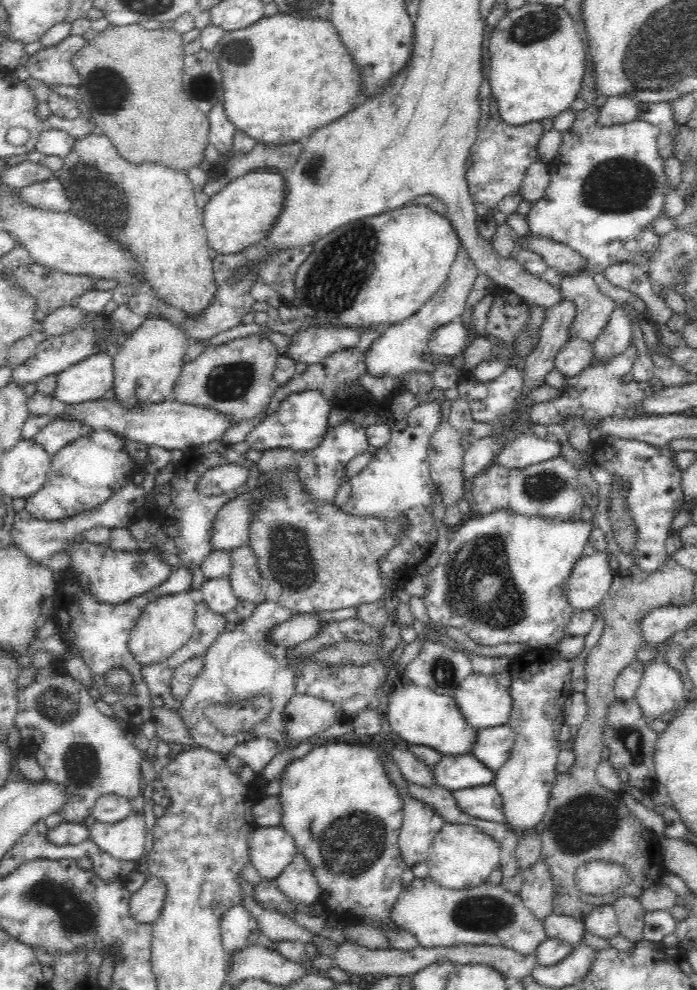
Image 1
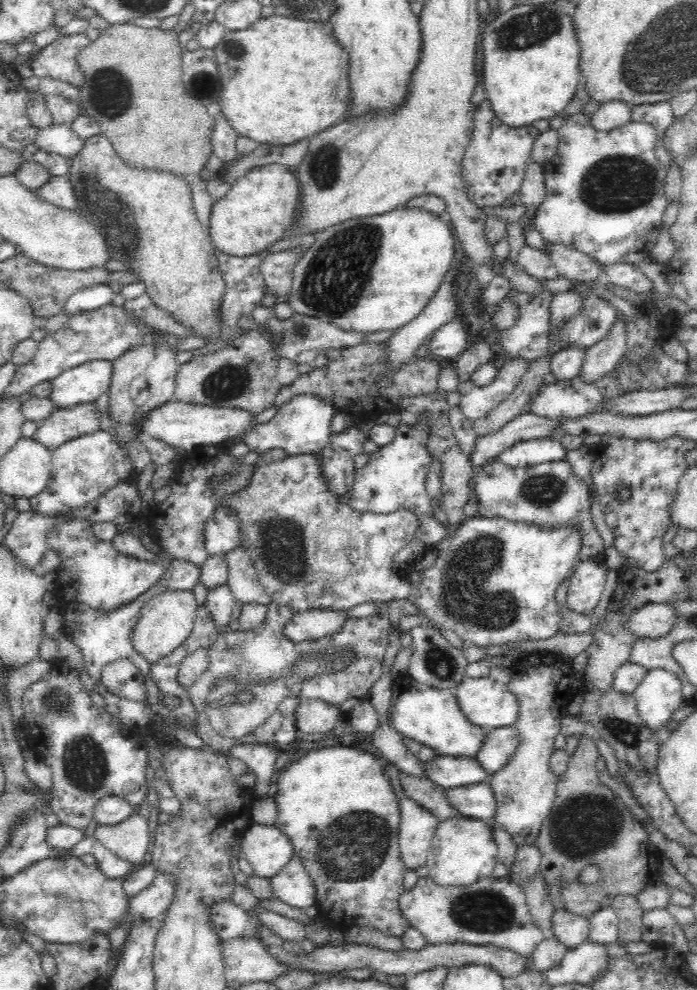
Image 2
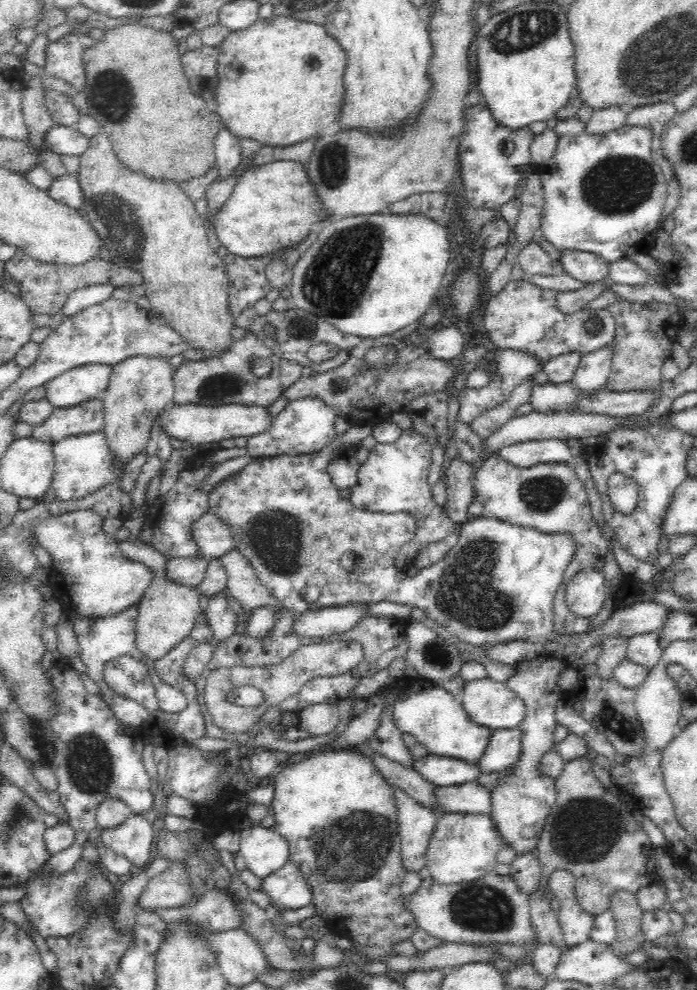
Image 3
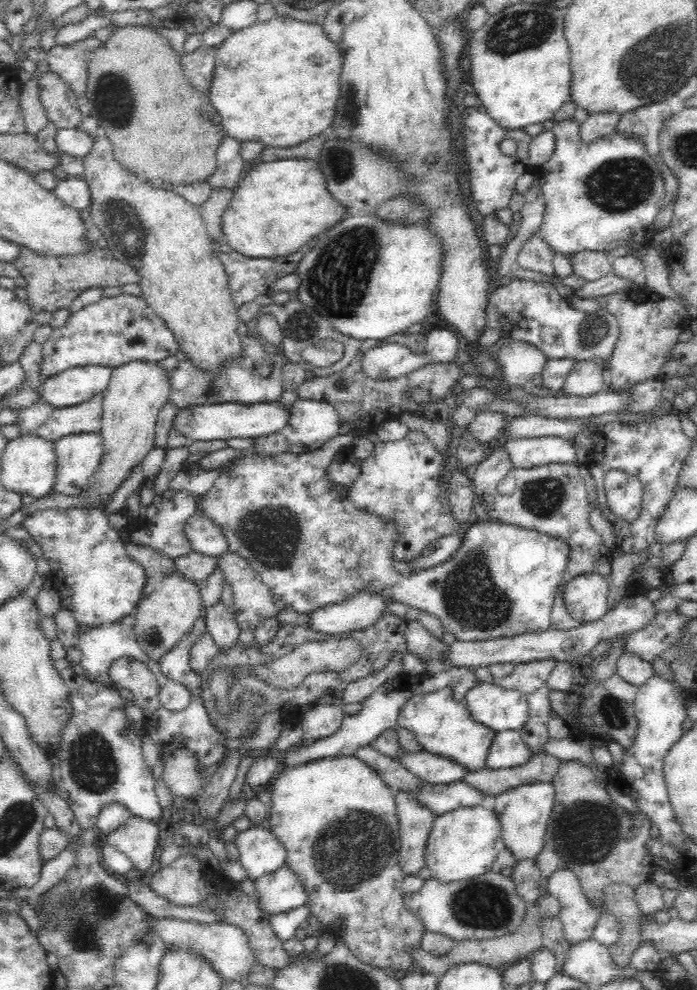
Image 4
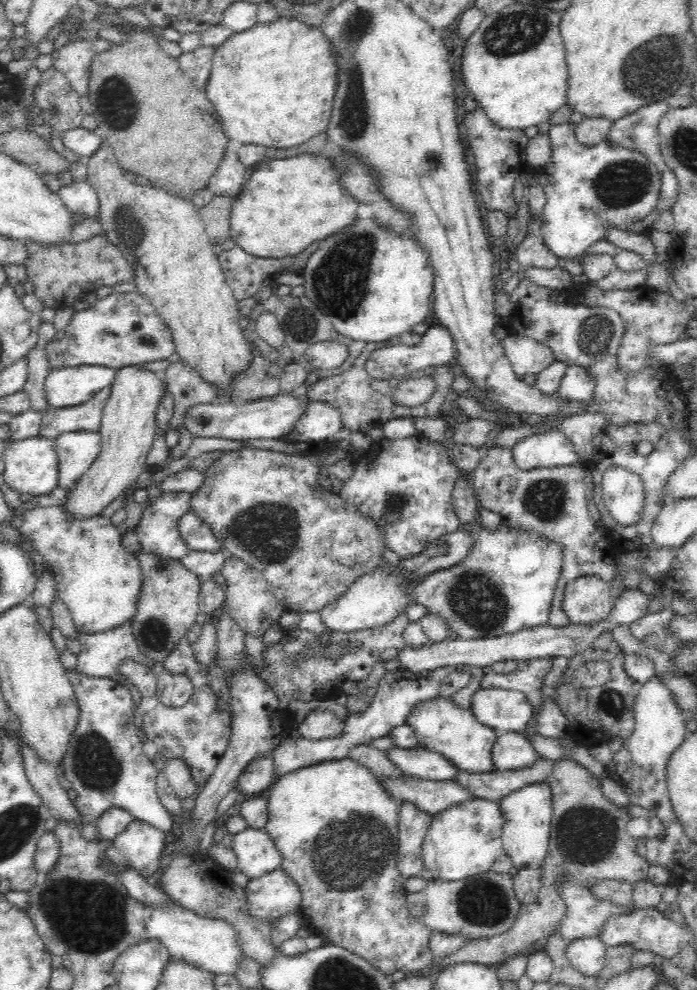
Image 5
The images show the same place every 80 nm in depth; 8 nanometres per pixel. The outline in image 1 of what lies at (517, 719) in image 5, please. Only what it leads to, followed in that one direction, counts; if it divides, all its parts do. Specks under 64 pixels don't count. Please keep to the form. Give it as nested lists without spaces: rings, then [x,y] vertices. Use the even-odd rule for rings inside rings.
[[[470,673],[457,688],[454,698],[464,718],[475,729],[486,729],[508,722],[512,708],[509,687],[501,687],[495,675]]]

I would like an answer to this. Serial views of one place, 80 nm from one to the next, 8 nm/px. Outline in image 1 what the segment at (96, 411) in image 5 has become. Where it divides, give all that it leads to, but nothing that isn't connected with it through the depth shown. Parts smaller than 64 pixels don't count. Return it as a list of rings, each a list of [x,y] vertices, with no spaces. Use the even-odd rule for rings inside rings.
[[[56,418],[50,426],[38,432],[33,440],[52,457],[61,448],[91,431],[88,426],[83,426],[73,420],[61,422],[59,418]]]

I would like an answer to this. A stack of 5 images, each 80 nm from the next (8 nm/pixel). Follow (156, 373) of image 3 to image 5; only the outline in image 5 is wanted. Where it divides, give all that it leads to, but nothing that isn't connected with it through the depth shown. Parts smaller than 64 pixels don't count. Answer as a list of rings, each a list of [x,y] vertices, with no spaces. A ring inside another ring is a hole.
[[[134,364],[116,369],[116,374],[114,374],[110,385],[110,396],[106,400],[101,426],[98,430],[101,436],[100,454],[89,466],[89,469],[78,479],[78,482],[75,482],[73,489],[68,492],[67,501],[63,506],[60,506],[71,518],[98,516],[110,502],[133,486],[138,476],[146,470],[146,458],[157,433],[156,414],[158,404],[160,404],[159,400],[165,392],[166,386],[156,377],[156,372],[146,369],[145,365]]]

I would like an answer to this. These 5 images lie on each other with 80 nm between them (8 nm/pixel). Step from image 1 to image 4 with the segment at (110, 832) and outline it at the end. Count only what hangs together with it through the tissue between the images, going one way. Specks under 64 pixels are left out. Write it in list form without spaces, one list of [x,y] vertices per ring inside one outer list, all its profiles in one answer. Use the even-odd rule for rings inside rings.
[[[132,816],[114,833],[106,835],[106,844],[124,853],[132,861],[135,874],[145,878],[154,867],[154,850],[158,844],[159,831],[160,827],[154,822]]]

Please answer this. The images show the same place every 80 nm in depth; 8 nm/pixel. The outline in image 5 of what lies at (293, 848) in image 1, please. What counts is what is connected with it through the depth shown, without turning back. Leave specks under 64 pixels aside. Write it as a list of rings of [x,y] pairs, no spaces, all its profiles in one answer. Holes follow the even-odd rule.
[[[248,827],[234,834],[232,846],[239,870],[249,879],[280,868],[282,857],[265,829]]]

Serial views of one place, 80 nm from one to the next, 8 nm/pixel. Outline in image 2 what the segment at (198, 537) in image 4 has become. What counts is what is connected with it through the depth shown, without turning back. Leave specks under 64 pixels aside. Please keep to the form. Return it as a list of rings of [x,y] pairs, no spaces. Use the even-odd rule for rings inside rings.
[[[224,506],[203,524],[203,538],[208,555],[226,555],[230,550],[241,546],[241,532],[237,512]]]

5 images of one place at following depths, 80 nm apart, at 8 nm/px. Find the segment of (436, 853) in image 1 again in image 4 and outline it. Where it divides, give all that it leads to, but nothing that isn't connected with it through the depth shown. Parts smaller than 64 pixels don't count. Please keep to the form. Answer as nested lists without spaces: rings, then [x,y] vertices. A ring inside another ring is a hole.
[[[484,806],[463,807],[436,815],[425,850],[425,866],[442,883],[460,882],[495,869],[499,853],[506,851],[497,815]]]

